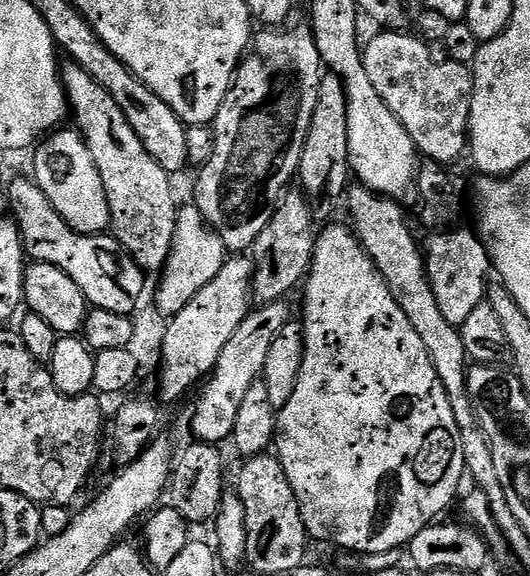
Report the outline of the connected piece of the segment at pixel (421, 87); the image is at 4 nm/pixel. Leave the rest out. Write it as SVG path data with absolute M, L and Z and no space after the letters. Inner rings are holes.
M384 30L363 49L363 62L376 92L388 103L405 130L429 161L451 164L468 148L473 71L449 60L438 62L421 37Z

